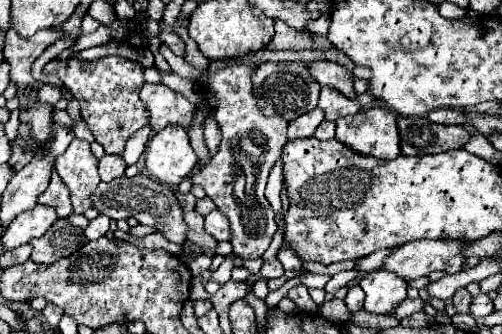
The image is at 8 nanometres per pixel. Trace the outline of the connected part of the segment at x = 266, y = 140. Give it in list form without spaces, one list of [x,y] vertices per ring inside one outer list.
[[[232,65],[208,77],[208,87],[220,99],[220,105],[216,109],[216,121],[222,129],[222,145],[208,163],[208,167],[204,167],[192,179],[192,183],[204,187],[206,195],[214,199],[216,207],[230,219],[234,247],[232,253],[244,259],[260,257],[268,249],[278,229],[274,223],[274,211],[264,197],[264,187],[276,157],[288,141],[288,121],[284,121],[282,117],[264,117],[254,103],[254,97],[250,93],[250,73],[252,67]]]

